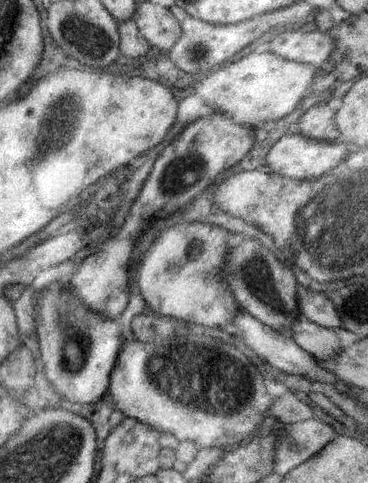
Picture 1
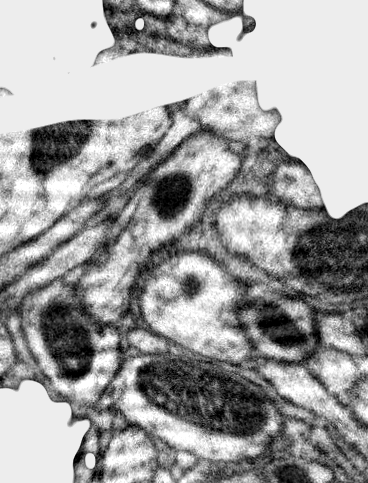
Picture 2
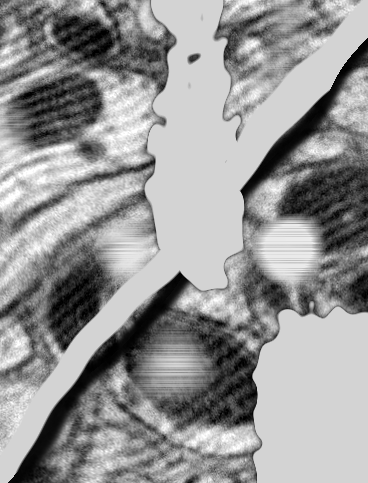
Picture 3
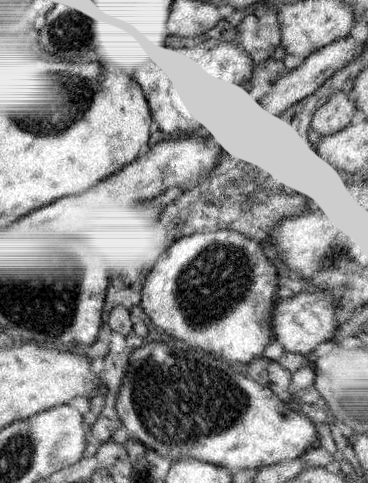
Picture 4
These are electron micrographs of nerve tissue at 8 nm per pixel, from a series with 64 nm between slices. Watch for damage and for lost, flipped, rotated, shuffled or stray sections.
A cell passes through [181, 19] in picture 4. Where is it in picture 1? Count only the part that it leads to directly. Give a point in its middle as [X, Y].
[202, 46]

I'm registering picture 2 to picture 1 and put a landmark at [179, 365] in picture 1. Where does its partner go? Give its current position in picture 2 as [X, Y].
[181, 383]

